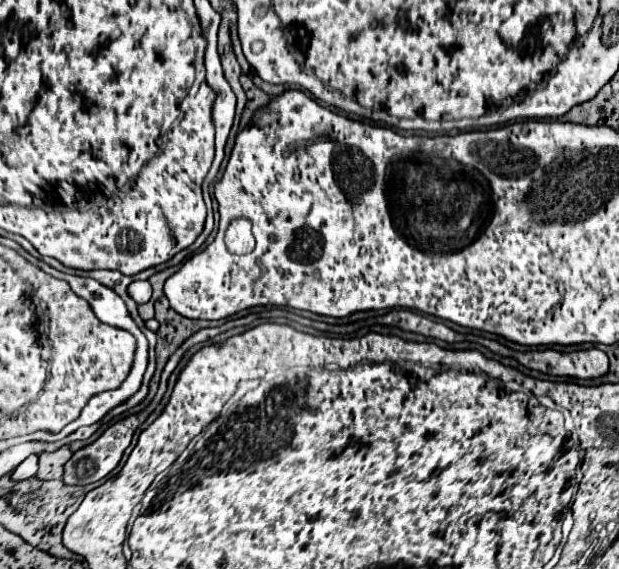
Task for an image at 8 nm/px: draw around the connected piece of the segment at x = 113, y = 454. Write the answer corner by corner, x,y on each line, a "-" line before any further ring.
145,409
139,411
139,413
135,413
135,415
123,417
123,419
115,421
113,425
109,425
109,427
101,433
101,437
97,437
93,443
89,443
87,447
77,449
77,451
71,455
71,459
65,463
65,467
63,467
63,469
65,469
63,481
65,481
67,485
89,485
89,483
95,483
95,481
103,479
105,475
109,475
109,473
117,467
117,463
119,463
123,451
129,447
131,437
133,437
133,431
135,431
145,419
147,419
147,411
145,411

